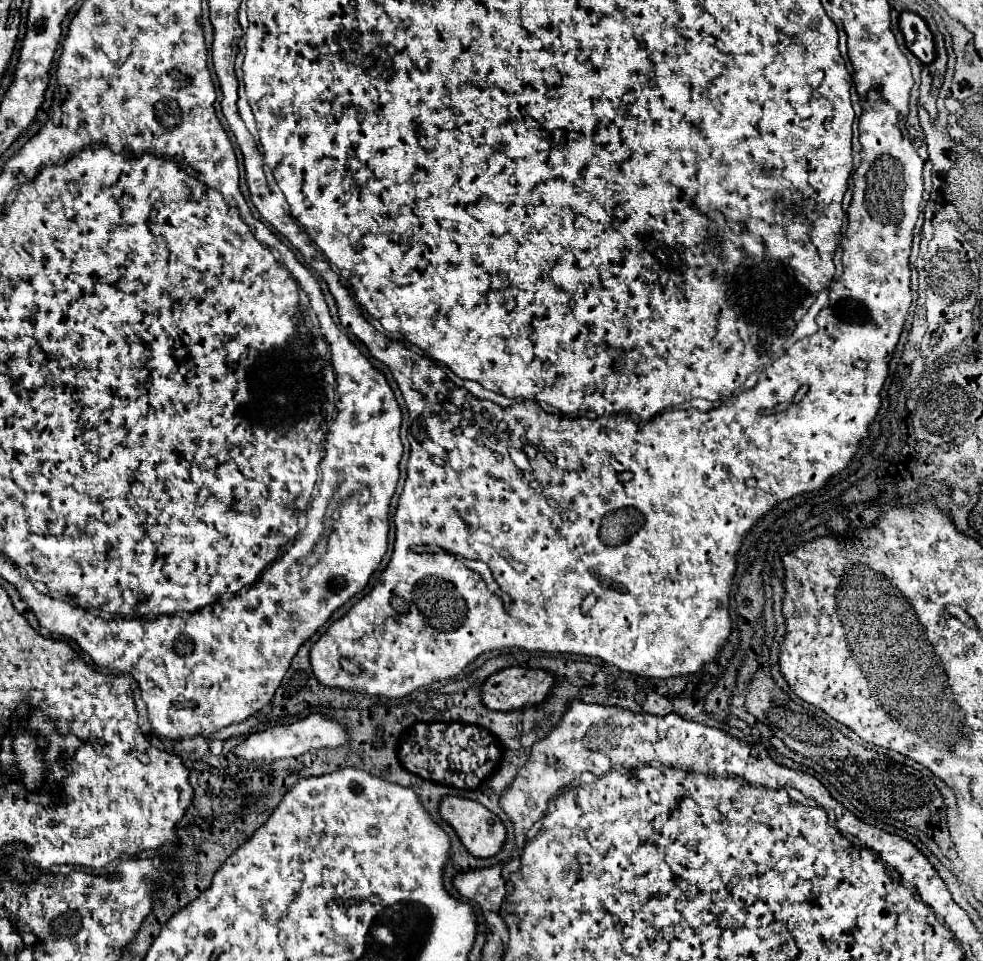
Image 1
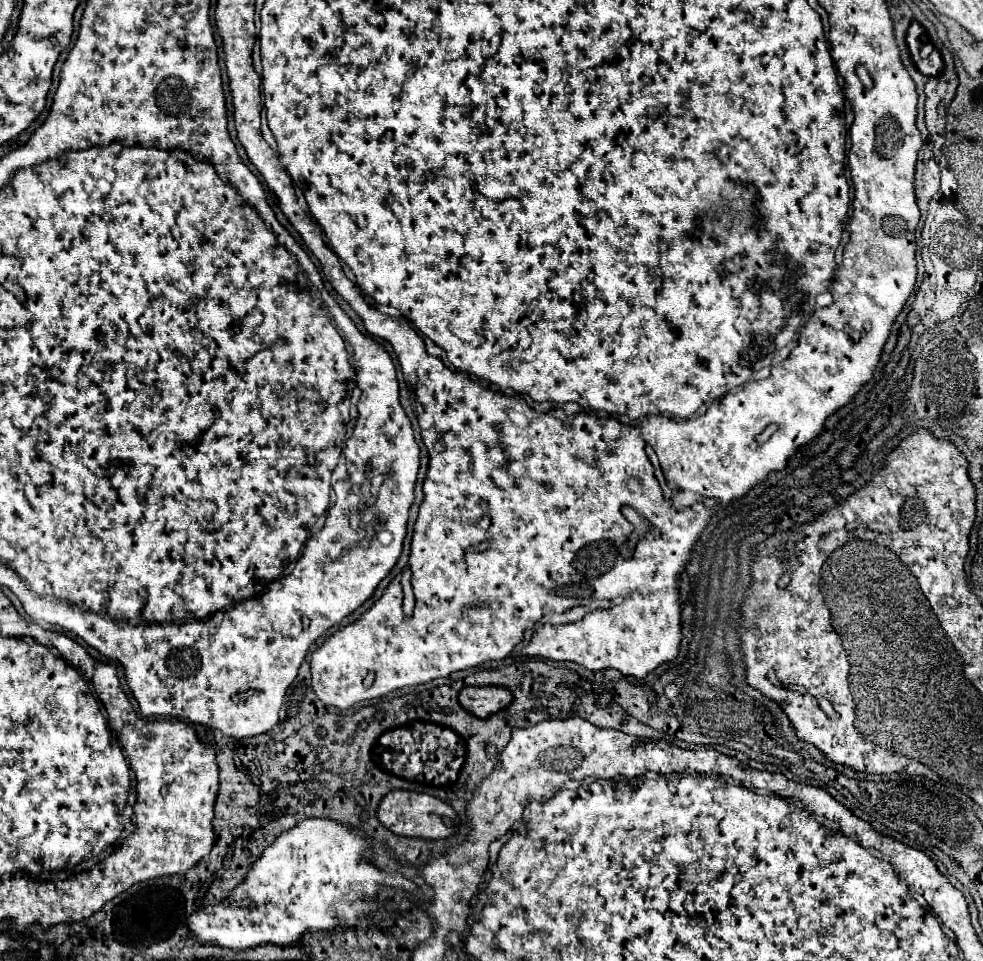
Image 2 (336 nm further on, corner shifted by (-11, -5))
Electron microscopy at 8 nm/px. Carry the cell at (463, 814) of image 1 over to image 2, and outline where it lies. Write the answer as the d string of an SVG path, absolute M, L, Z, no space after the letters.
M392 790L384 796L378 808L378 820L392 830L394 834L400 836L410 836L410 838L446 838L456 832L458 816L454 814L452 806L436 796L422 794L422 792L410 792L410 790Z

